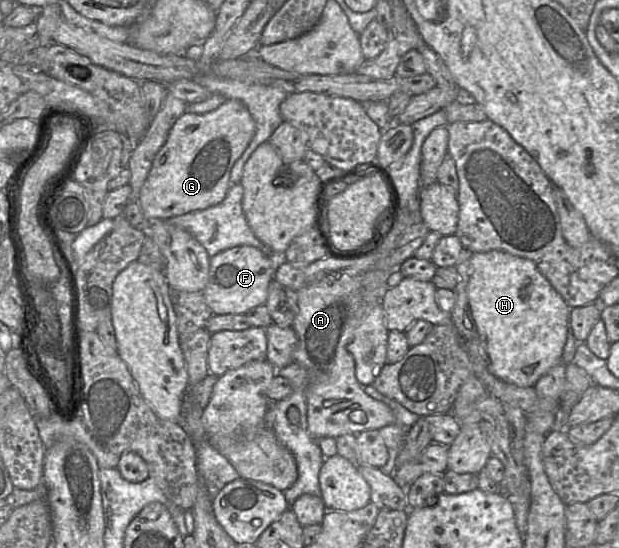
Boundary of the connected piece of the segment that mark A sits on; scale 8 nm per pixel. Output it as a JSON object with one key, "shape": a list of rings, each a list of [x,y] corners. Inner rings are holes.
{"shape":[[[394,266],[358,276],[342,275],[335,282],[318,282],[296,292],[297,313],[292,328],[298,337],[298,344],[293,361],[310,375],[306,393],[307,425],[313,439],[357,435],[395,424],[392,409],[361,389],[355,375],[355,360],[347,346],[353,340],[364,313],[370,306],[381,302],[390,275],[399,270],[400,266]]]}

